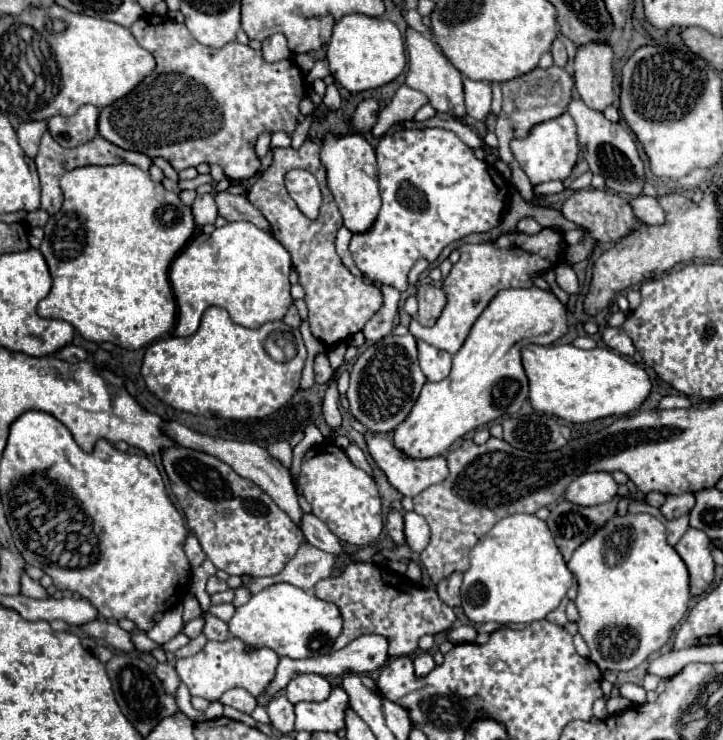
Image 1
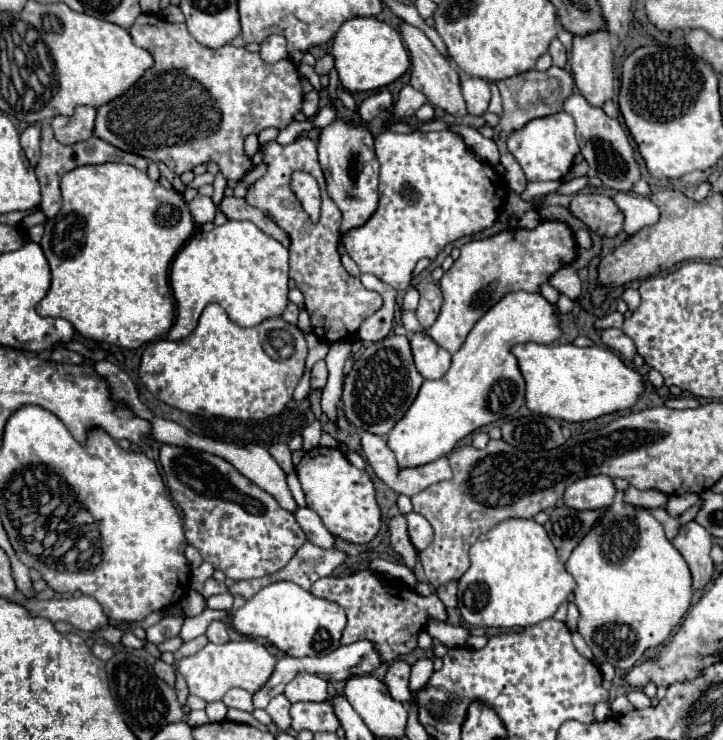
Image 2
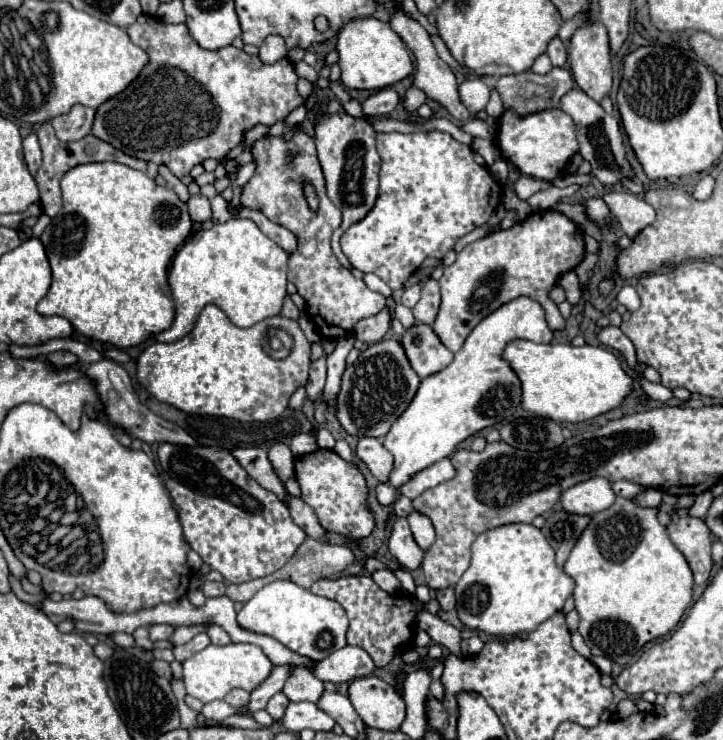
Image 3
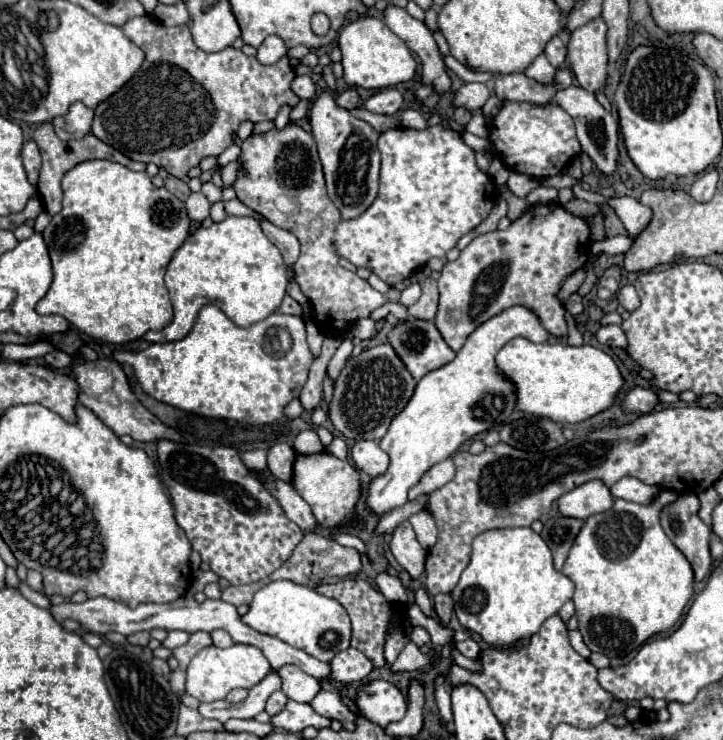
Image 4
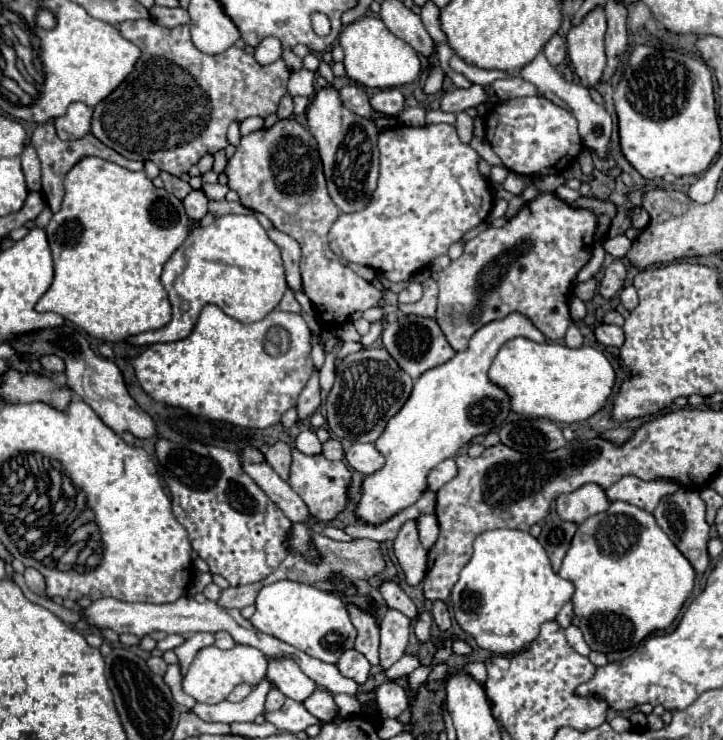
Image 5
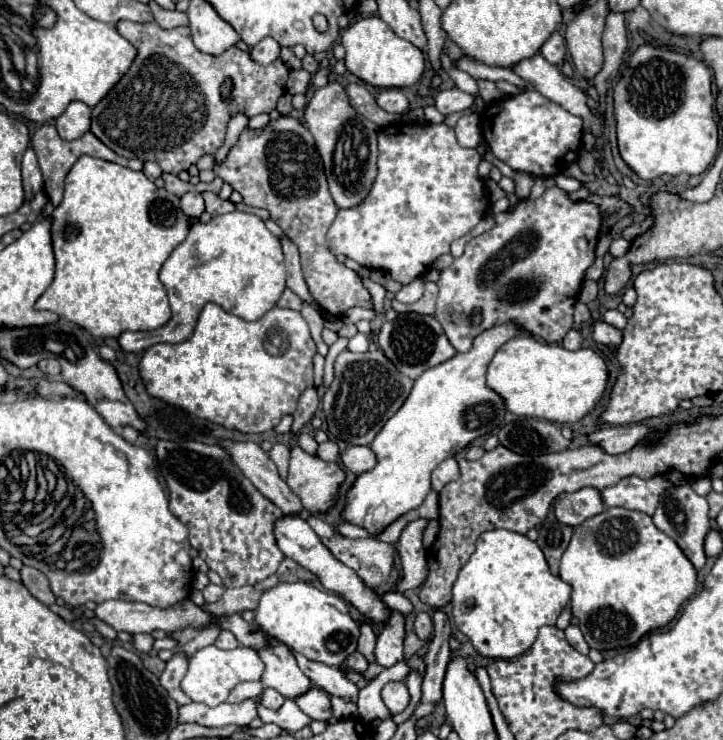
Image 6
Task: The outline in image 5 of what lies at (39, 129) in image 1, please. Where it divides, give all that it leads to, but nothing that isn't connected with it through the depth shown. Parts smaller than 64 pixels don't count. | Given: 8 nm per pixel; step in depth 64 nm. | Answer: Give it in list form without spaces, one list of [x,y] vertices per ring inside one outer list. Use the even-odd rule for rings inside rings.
[[[26,146],[22,152],[22,172],[26,176],[28,192],[40,190],[40,160],[32,146]]]

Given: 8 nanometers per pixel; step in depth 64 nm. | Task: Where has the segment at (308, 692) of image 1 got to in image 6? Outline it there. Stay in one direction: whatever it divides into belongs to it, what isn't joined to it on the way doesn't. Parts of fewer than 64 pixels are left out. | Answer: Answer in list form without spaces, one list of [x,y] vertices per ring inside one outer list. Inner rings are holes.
[[[268,636],[268,640],[272,640],[272,648],[256,650],[266,666],[262,674],[262,684],[266,688],[278,690],[284,698],[296,698],[304,694],[312,686],[312,682],[298,668],[292,650],[272,636]]]

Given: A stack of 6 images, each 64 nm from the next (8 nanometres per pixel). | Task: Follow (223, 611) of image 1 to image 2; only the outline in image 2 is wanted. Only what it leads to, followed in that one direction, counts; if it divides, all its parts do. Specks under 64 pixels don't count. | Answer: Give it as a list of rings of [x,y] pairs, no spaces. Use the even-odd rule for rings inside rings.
[[[204,610],[202,614],[198,614],[198,616],[194,616],[194,618],[186,618],[178,636],[180,636],[184,642],[188,642],[188,640],[204,634],[206,628],[208,628],[208,624],[214,622],[214,620],[226,620],[226,612]]]

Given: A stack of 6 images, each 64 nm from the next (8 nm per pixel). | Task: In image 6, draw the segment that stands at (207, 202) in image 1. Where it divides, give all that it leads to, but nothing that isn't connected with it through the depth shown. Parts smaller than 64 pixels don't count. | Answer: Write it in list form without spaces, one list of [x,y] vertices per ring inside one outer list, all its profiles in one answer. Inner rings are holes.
[[[186,192],[182,198],[180,198],[180,208],[186,216],[190,218],[198,218],[202,212],[204,212],[204,200],[198,192]]]

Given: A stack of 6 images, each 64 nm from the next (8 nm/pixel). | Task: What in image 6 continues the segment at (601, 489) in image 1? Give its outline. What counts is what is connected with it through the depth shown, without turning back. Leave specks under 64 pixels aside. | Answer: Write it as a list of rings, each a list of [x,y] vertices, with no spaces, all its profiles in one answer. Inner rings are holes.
[[[582,488],[572,494],[560,494],[554,502],[556,520],[572,528],[580,526],[584,520],[604,512],[600,492],[596,488]]]

